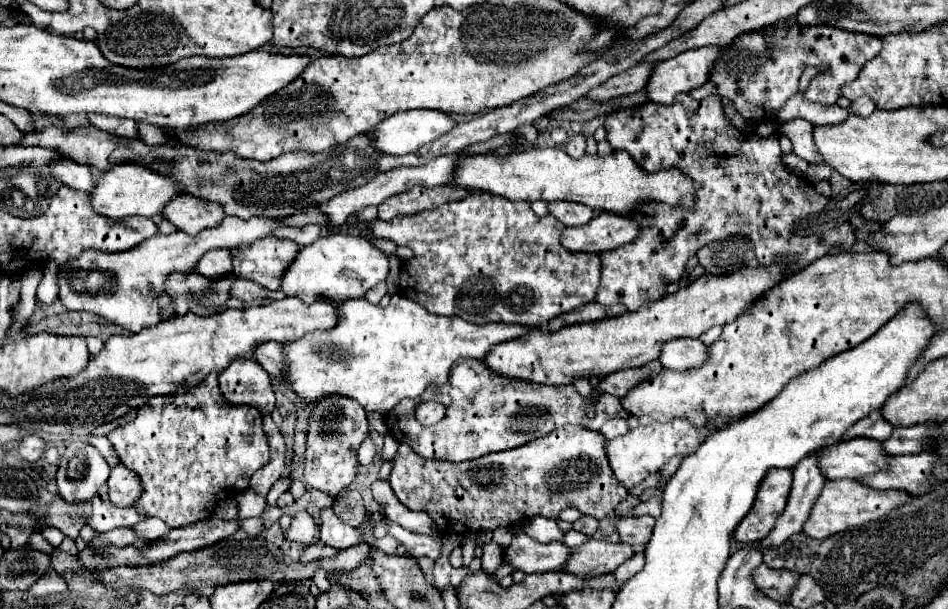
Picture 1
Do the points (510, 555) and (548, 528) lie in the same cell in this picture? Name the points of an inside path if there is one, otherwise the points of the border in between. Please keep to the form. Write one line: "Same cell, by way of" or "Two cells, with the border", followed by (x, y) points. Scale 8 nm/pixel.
Two cells, with the border (524, 532), (526, 533), (526, 535), (529, 535), (532, 539), (534, 539), (534, 541), (539, 541), (540, 543), (546, 544), (553, 542), (564, 542)

